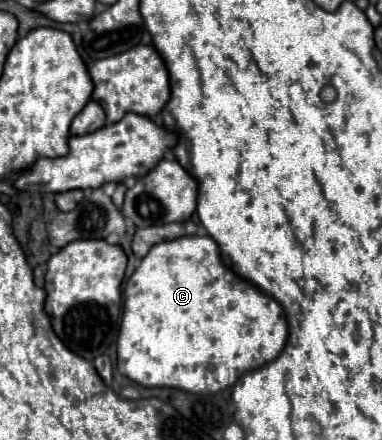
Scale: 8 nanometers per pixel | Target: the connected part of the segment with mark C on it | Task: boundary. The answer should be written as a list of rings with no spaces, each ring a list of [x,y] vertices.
[[[184,236],[154,246],[126,282],[117,368],[120,374],[146,388],[166,386],[192,394],[216,394],[232,386],[246,370],[274,360],[286,344],[286,334],[288,326],[282,306],[226,268],[210,236]]]

